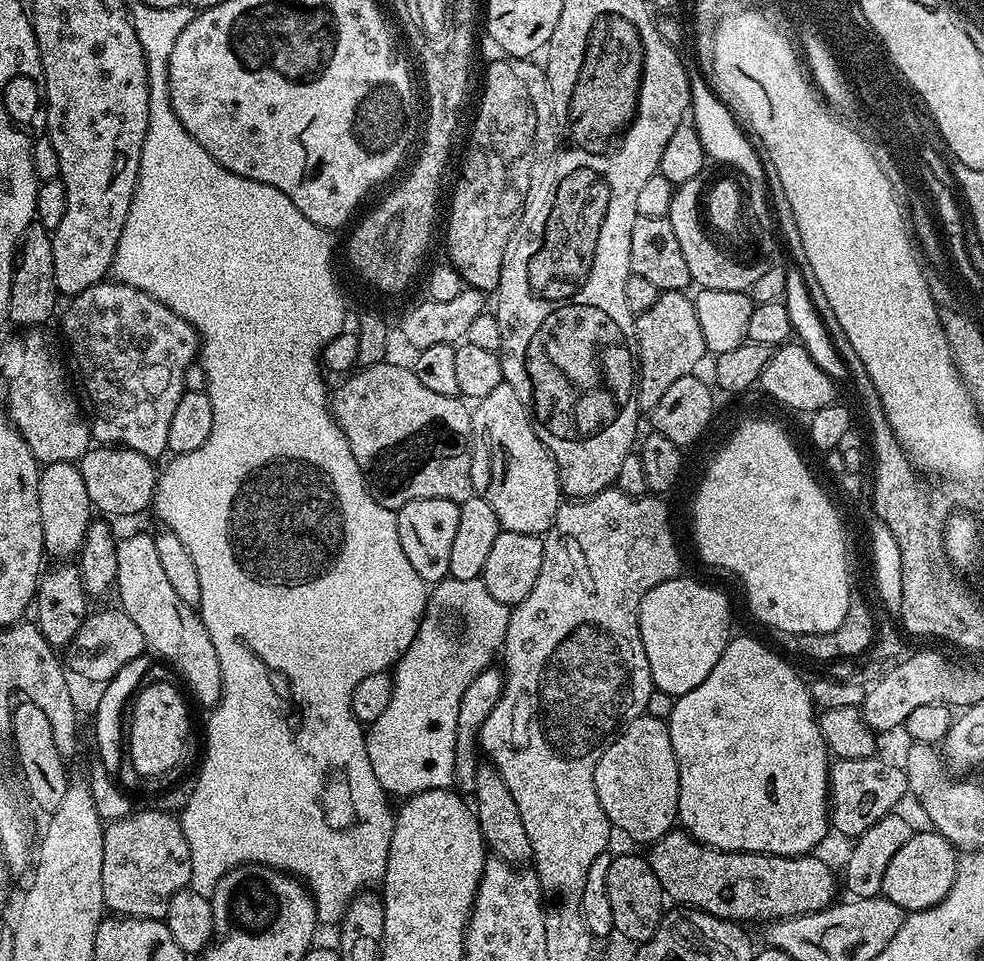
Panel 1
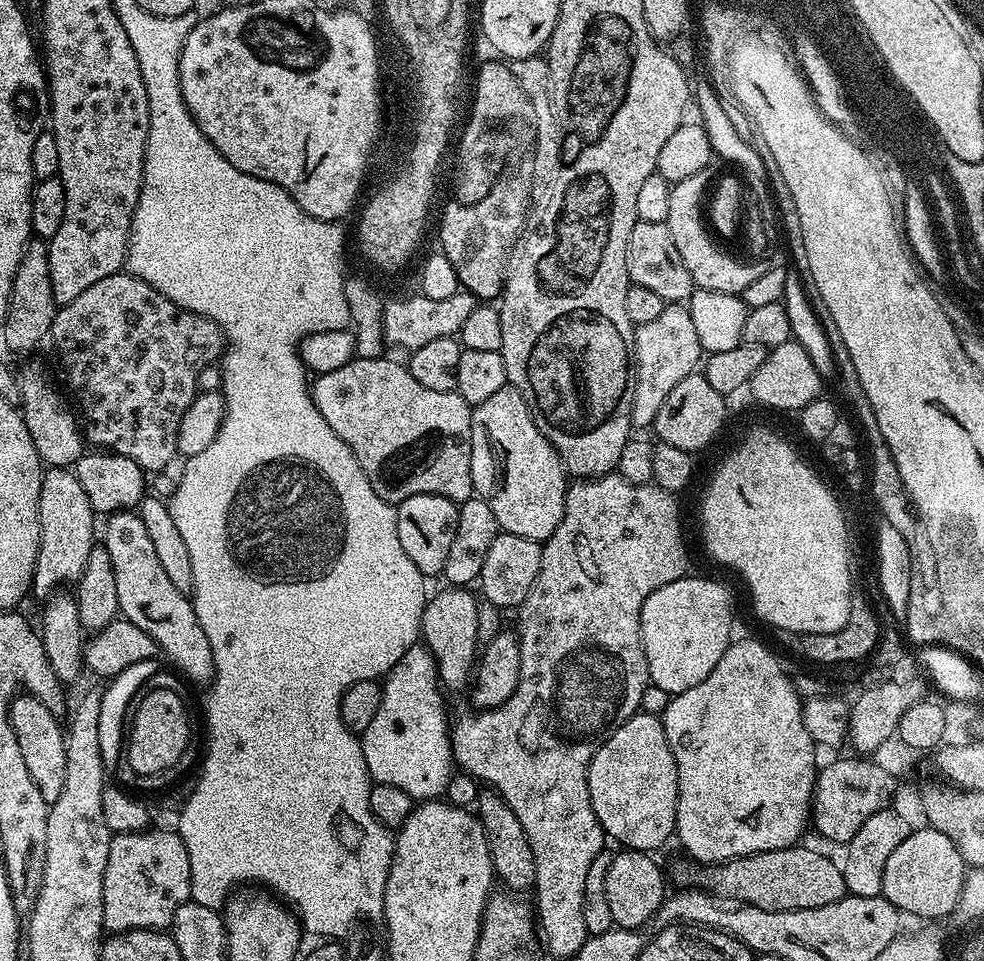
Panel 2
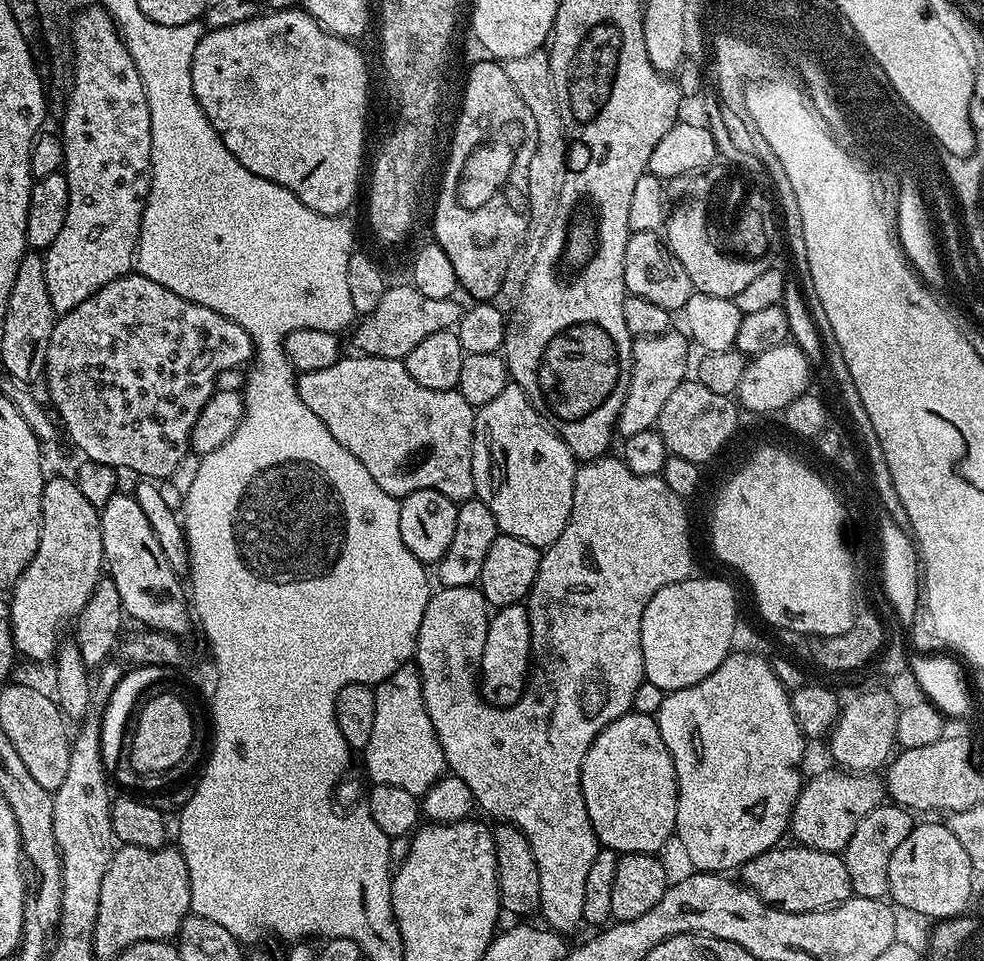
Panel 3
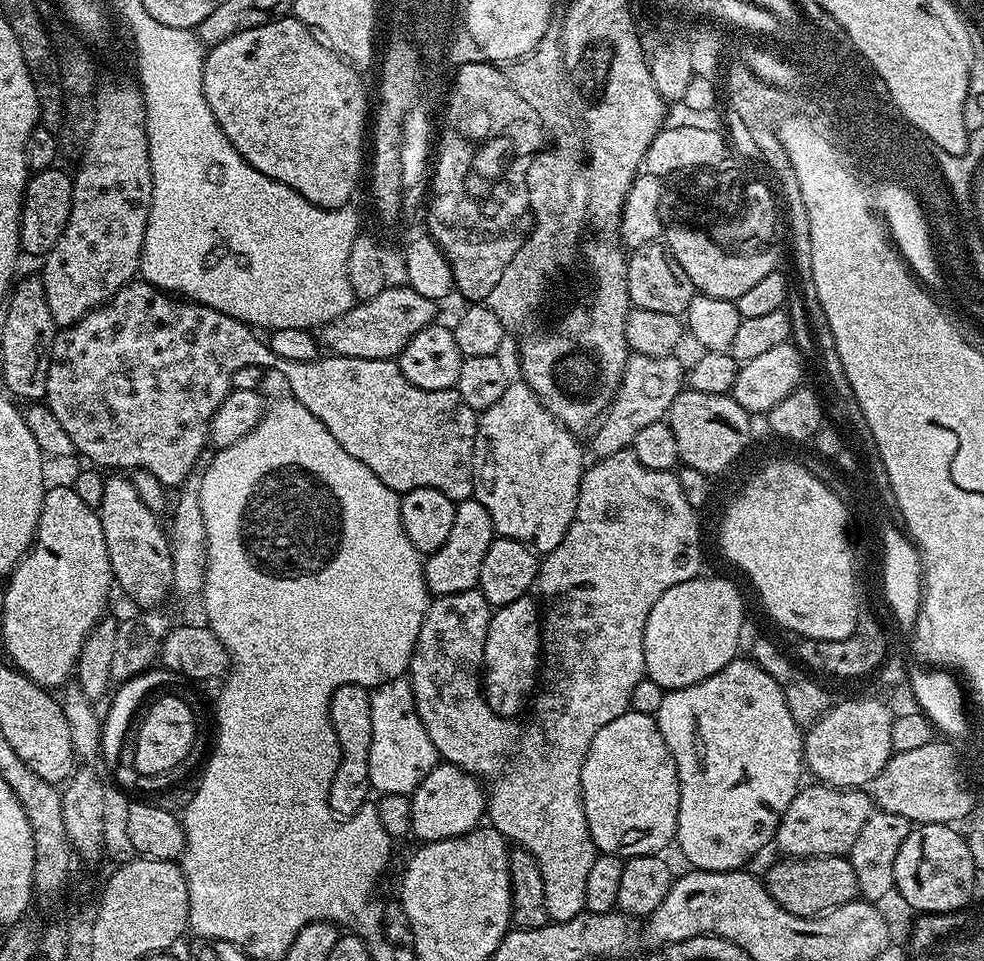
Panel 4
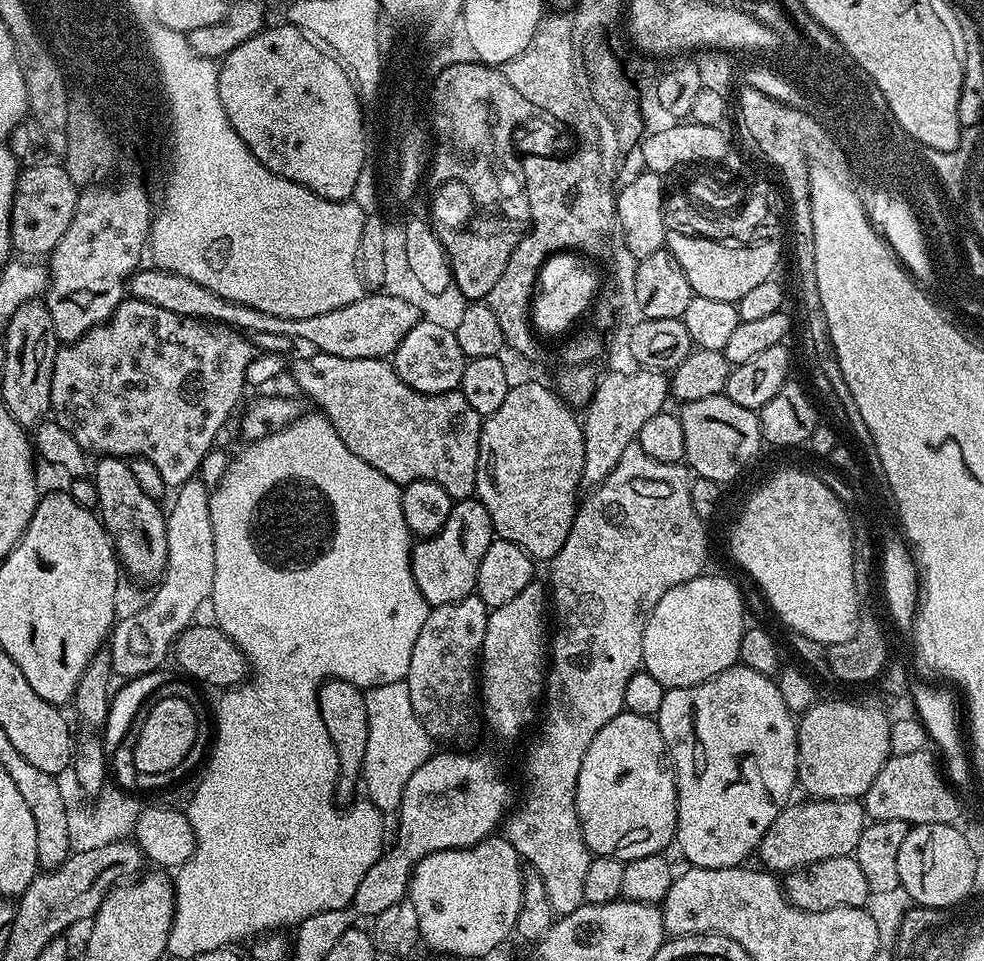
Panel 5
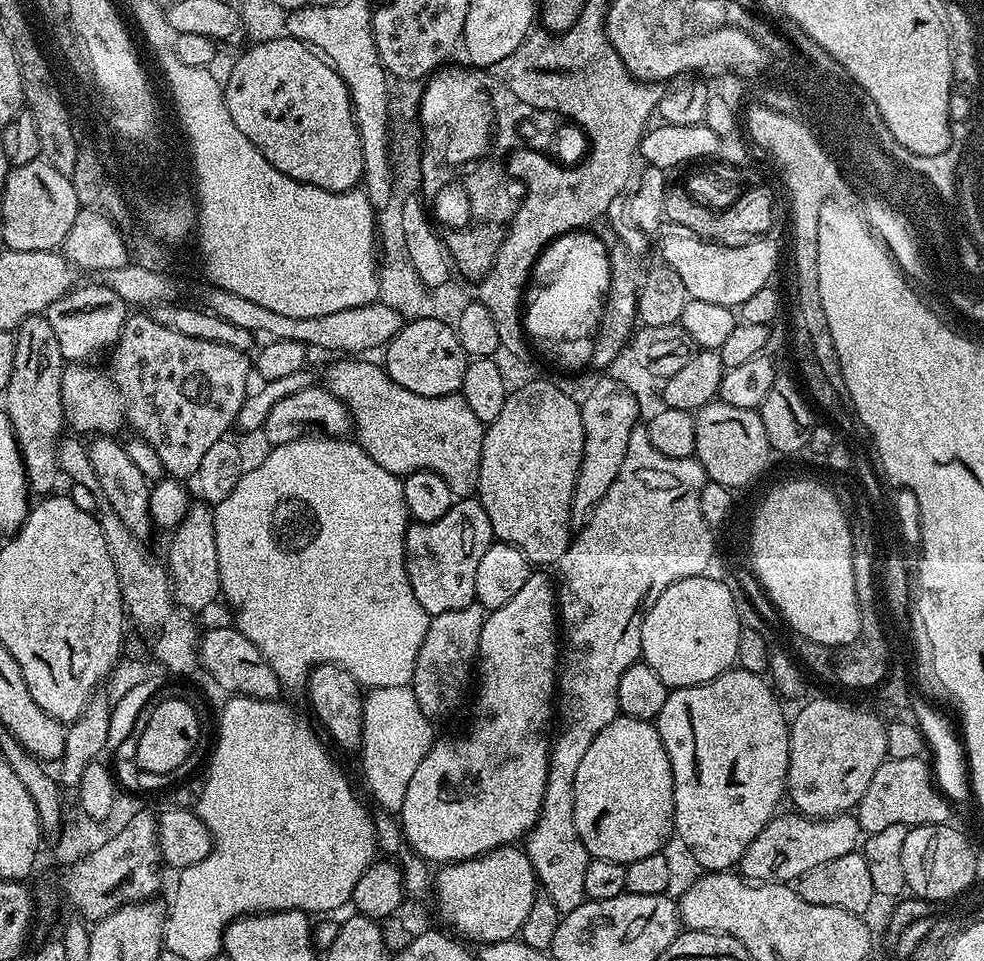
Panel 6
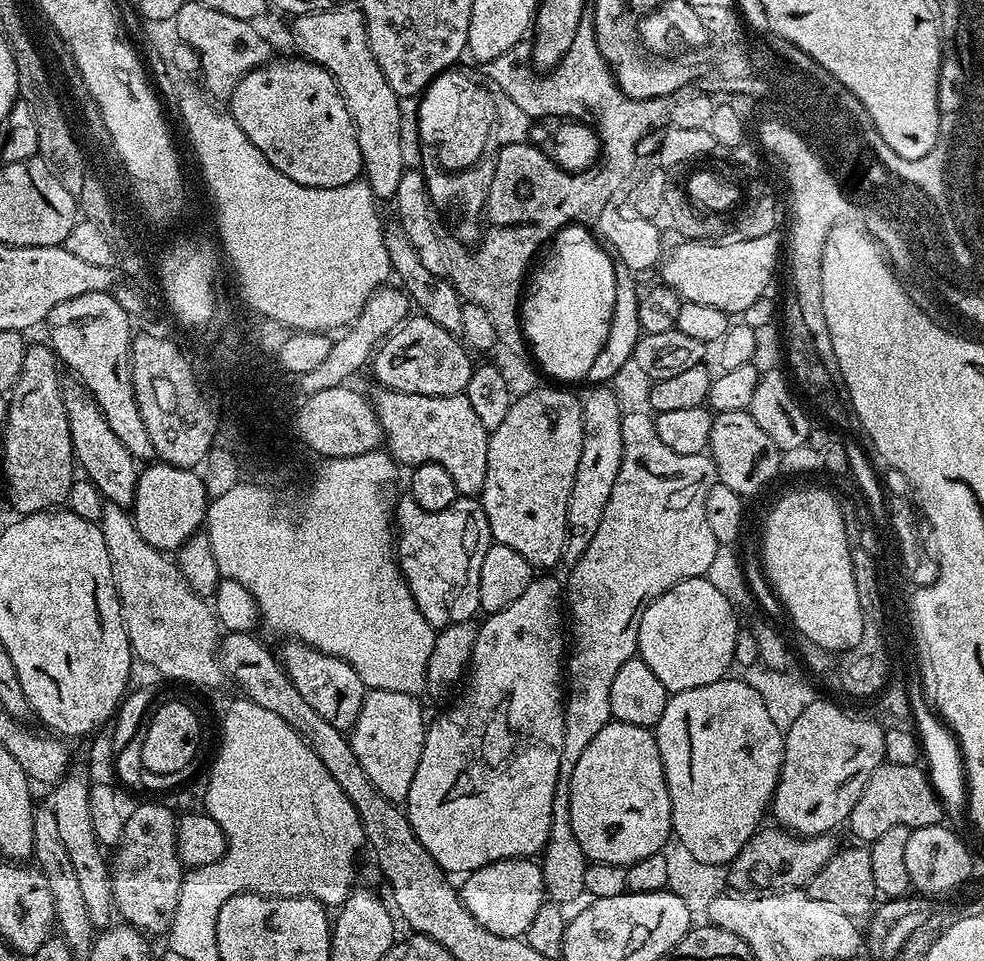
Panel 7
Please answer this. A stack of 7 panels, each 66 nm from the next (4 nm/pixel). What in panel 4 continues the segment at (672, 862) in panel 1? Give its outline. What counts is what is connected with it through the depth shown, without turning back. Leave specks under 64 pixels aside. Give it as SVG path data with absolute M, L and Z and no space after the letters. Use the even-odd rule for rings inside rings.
M847 855L780 858L768 868L766 887L774 902L795 916L822 916L860 896L858 878Z

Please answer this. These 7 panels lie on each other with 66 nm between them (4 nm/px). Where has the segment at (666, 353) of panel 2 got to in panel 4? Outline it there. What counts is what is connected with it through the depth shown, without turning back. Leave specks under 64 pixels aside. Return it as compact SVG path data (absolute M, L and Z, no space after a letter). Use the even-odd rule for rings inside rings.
M629 355L628 365L624 367L624 377L620 388L608 411L600 417L592 436L593 457L601 458L610 454L618 454L618 450L631 448L634 437L650 422L665 419L674 402L674 398L686 384L686 372L676 358L672 356L638 356Z

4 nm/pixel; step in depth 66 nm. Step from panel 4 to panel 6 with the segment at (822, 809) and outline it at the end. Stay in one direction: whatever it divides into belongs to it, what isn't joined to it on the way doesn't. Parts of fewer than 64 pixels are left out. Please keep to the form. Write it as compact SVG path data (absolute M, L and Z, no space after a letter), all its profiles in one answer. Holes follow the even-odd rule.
M841 814L823 818L791 815L773 816L762 830L762 834L758 834L754 842L750 842L746 854L738 865L739 875L745 880L749 882L796 882L814 866L822 866L822 862L830 862L834 858L842 858L842 854L857 851L861 843L860 823L855 815Z

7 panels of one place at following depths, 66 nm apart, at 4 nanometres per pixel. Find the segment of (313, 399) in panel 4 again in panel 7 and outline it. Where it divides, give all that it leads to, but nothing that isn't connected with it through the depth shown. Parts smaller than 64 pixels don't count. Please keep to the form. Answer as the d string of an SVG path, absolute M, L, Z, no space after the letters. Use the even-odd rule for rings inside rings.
M373 387L370 403L380 423L386 451L397 465L441 464L454 478L461 497L479 497L486 482L486 450L489 432L474 415L470 398L406 394L393 388Z

